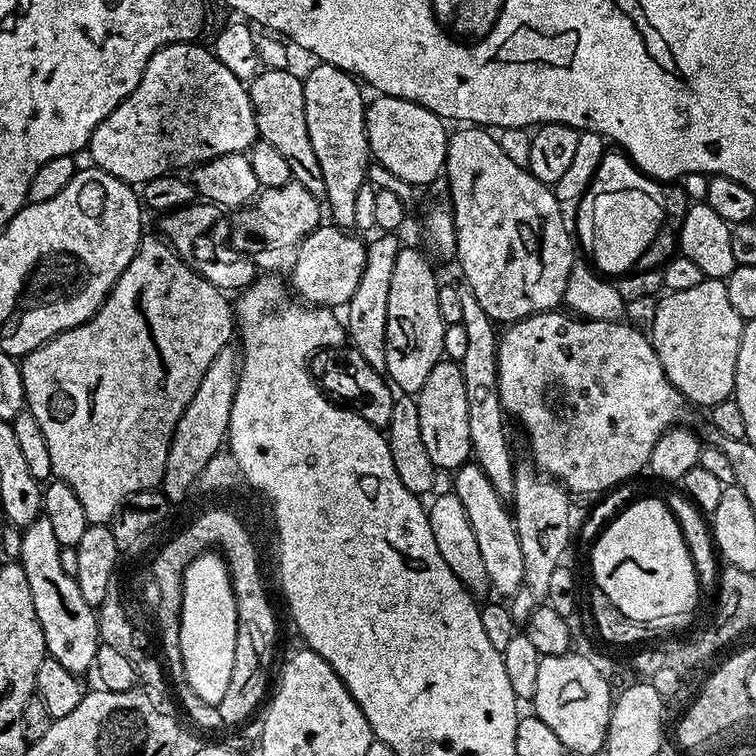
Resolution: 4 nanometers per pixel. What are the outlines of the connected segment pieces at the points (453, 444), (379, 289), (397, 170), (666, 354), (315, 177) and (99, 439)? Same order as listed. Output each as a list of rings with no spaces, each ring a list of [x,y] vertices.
[[[442,358],[430,370],[430,378],[426,378],[426,386],[416,396],[418,402],[418,419],[422,425],[422,443],[426,446],[426,454],[430,454],[430,462],[438,470],[455,470],[469,463],[472,456],[470,440],[470,418],[467,414],[466,385],[463,382],[463,370],[455,360]]]
[[[380,234],[377,237],[373,244],[367,245],[362,279],[346,305],[346,336],[356,347],[355,355],[362,357],[374,371],[383,373],[386,369],[386,305],[390,303],[390,278],[394,278],[394,262],[398,262],[402,241],[396,234]]]
[[[383,94],[375,98],[377,100],[369,99],[366,104],[366,134],[371,159],[410,184],[431,185],[444,172],[450,135],[449,129],[444,129],[445,121],[413,100]]]
[[[706,278],[690,290],[668,292],[657,299],[650,339],[658,354],[658,362],[662,362],[662,370],[666,370],[666,378],[670,378],[670,382],[684,395],[689,405],[701,404],[704,410],[710,410],[718,402],[733,399],[736,390],[738,350],[745,323],[738,310],[734,310],[730,294],[726,294],[726,283],[723,280]]]
[[[264,68],[247,85],[248,97],[254,106],[254,118],[259,139],[275,146],[282,158],[286,158],[292,171],[293,181],[301,183],[310,194],[323,198],[326,194],[326,178],[322,178],[322,166],[310,146],[310,130],[306,130],[306,106],[304,105],[304,82],[292,70]]]
[[[145,235],[130,266],[122,270],[118,282],[110,290],[110,294],[104,299],[98,311],[82,326],[58,334],[44,347],[34,350],[19,361],[26,410],[34,414],[38,426],[42,426],[46,447],[50,450],[53,477],[66,482],[66,486],[70,486],[70,490],[78,494],[78,502],[82,502],[82,510],[86,510],[89,525],[107,525],[130,494],[155,489],[163,481],[168,443],[172,440],[172,431],[176,429],[178,418],[182,418],[190,398],[194,398],[194,390],[198,390],[202,374],[210,370],[210,362],[214,362],[220,349],[229,347],[231,340],[228,339],[234,336],[234,308],[230,300],[228,304],[228,300],[229,297],[225,293],[210,282],[206,282],[206,278],[198,275],[186,262],[182,262],[182,258],[172,249],[171,244],[165,242],[159,235]]]

